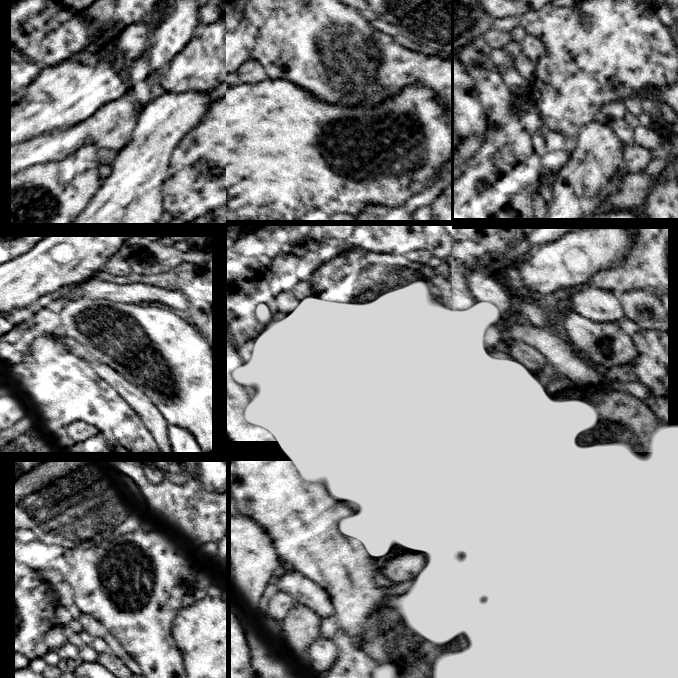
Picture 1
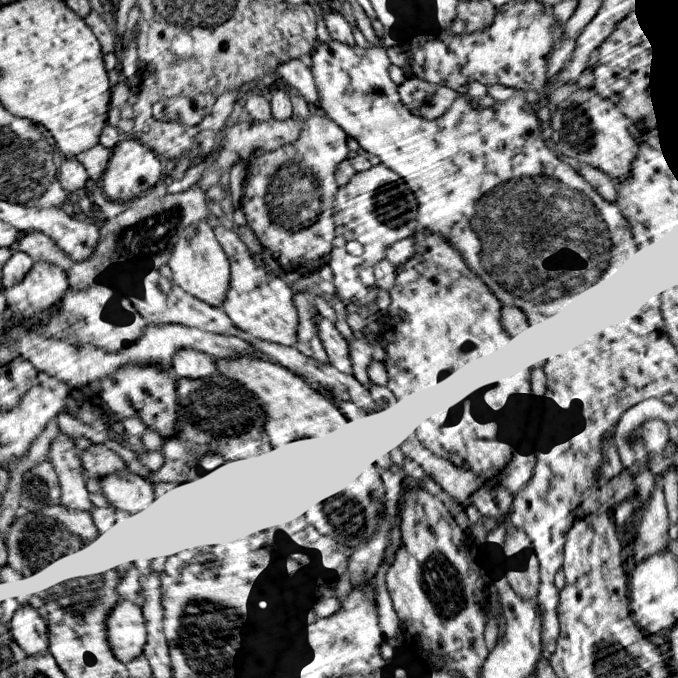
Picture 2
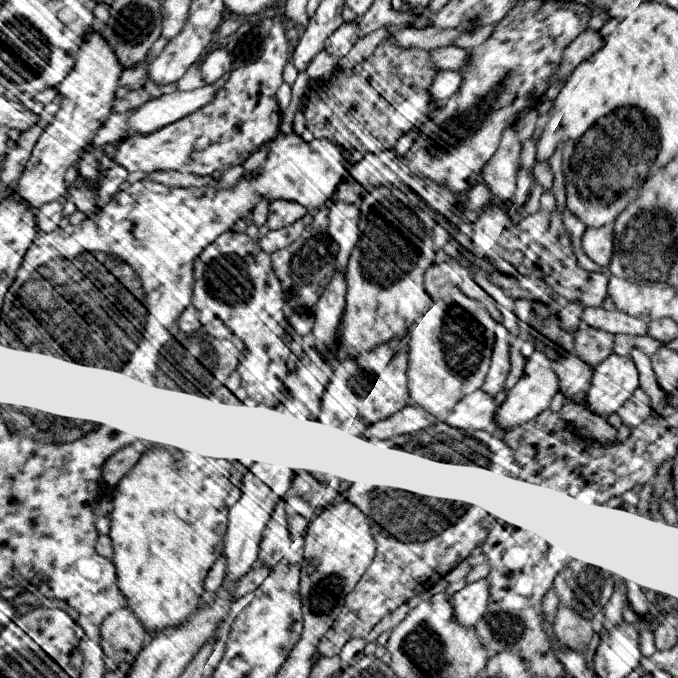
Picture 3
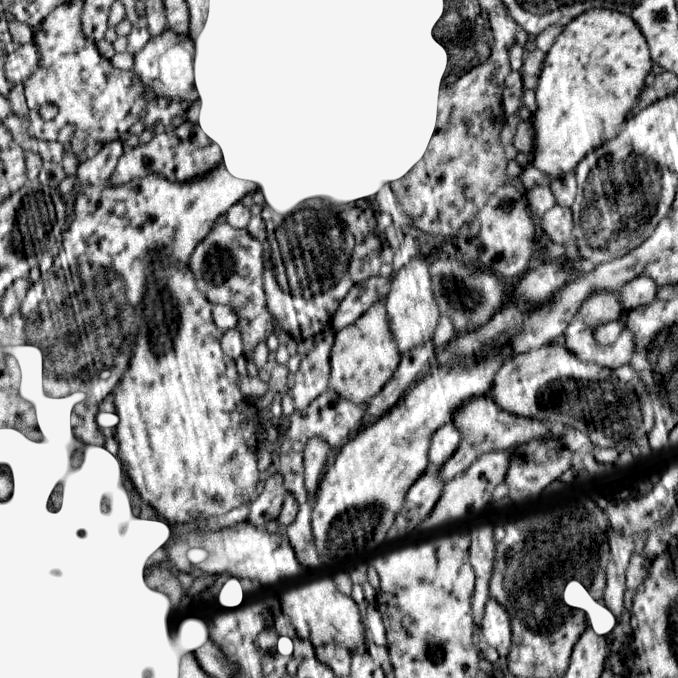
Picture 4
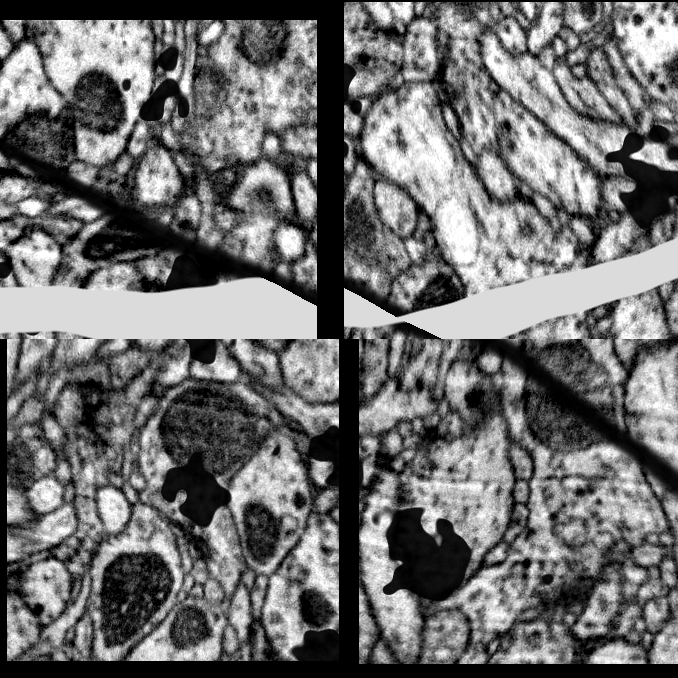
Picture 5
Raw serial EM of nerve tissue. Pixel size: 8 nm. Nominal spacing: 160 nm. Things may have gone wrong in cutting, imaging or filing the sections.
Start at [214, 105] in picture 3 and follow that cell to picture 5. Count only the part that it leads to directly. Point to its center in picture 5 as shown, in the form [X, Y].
[481, 109]

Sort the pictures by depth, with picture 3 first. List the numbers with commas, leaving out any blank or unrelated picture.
3, 5, 2, 4, 1

